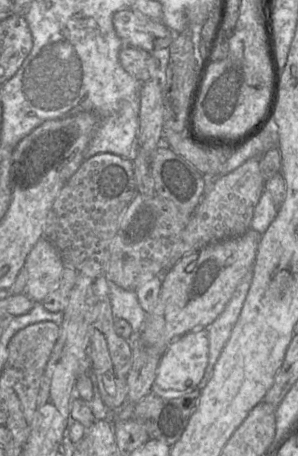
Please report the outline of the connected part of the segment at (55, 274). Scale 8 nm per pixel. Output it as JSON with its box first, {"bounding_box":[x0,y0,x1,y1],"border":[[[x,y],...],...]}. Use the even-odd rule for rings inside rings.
{"bounding_box":[24,236,65,302],"border":[[[42,236],[29,252],[24,267],[27,271],[24,293],[33,302],[42,302],[58,286],[65,263],[55,246],[45,236]]]}

